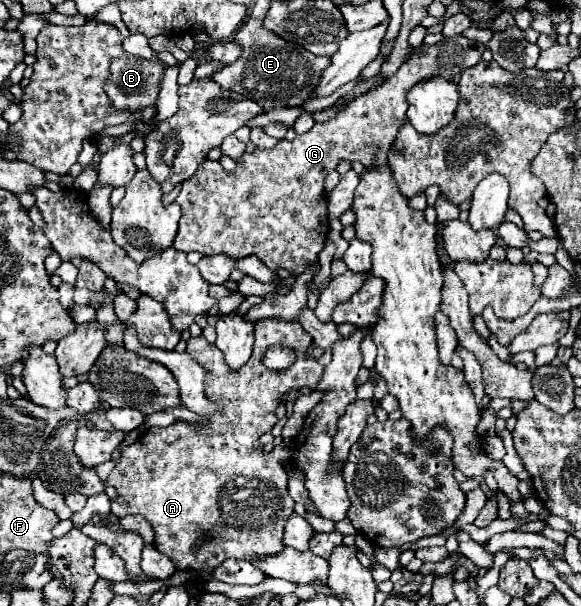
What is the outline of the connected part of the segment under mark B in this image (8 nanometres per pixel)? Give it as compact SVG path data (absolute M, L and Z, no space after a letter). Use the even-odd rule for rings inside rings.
M133 54L113 60L111 76L105 86L111 102L119 110L135 110L139 106L155 106L163 68Z

